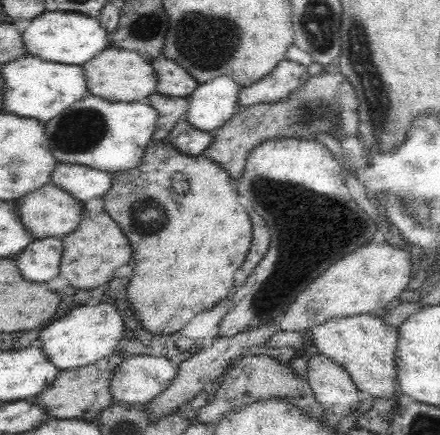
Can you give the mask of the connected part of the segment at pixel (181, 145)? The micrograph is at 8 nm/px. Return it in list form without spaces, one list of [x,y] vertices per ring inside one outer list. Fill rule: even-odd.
[[[184,118],[170,130],[164,141],[184,155],[197,156],[210,147],[212,139],[212,132],[200,131]]]

